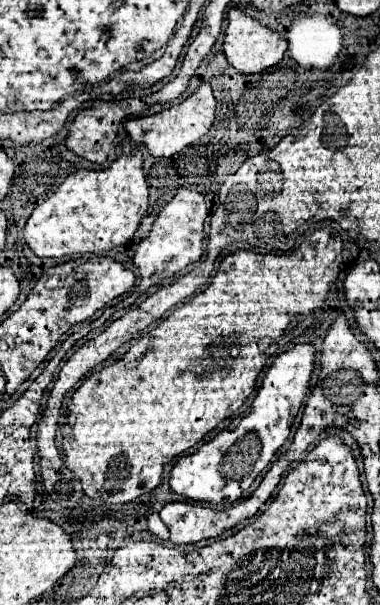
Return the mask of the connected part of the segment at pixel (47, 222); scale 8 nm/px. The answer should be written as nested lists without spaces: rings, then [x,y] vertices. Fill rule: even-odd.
[[[141,153],[121,155],[107,169],[79,169],[29,215],[23,235],[39,257],[99,253],[127,243],[147,211],[147,181]]]

